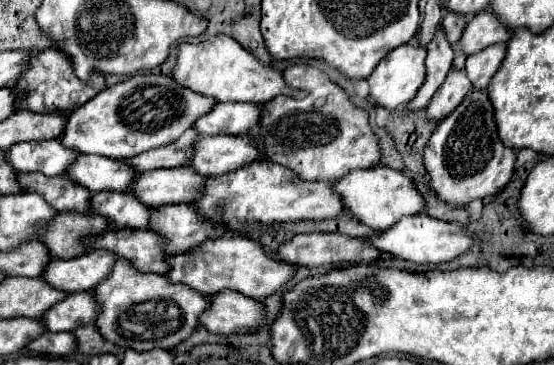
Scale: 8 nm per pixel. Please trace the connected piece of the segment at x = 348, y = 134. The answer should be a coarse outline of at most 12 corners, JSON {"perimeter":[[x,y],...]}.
{"perimeter":[[322,70],[262,104],[260,146],[302,180],[380,162],[368,114]]}

